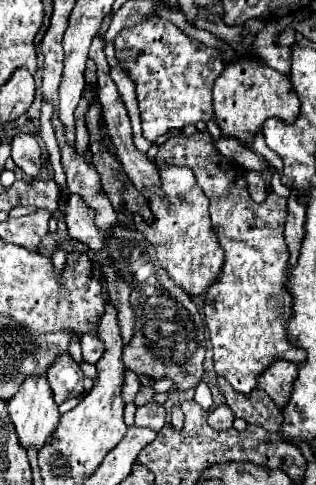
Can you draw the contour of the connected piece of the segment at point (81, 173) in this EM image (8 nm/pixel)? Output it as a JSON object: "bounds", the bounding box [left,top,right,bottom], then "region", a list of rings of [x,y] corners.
{"bounds":[53,111,117,231],"region":[[[57,111],[53,113],[53,127],[57,131],[57,141],[61,147],[61,161],[63,161],[65,173],[67,173],[69,193],[81,195],[87,201],[87,205],[97,211],[95,225],[103,231],[109,231],[117,221],[117,215],[115,215],[109,199],[105,197],[105,193],[101,189],[99,173],[95,171],[95,167],[87,165],[79,155],[75,155],[73,145],[67,145],[63,141],[63,125],[57,119]]]}

